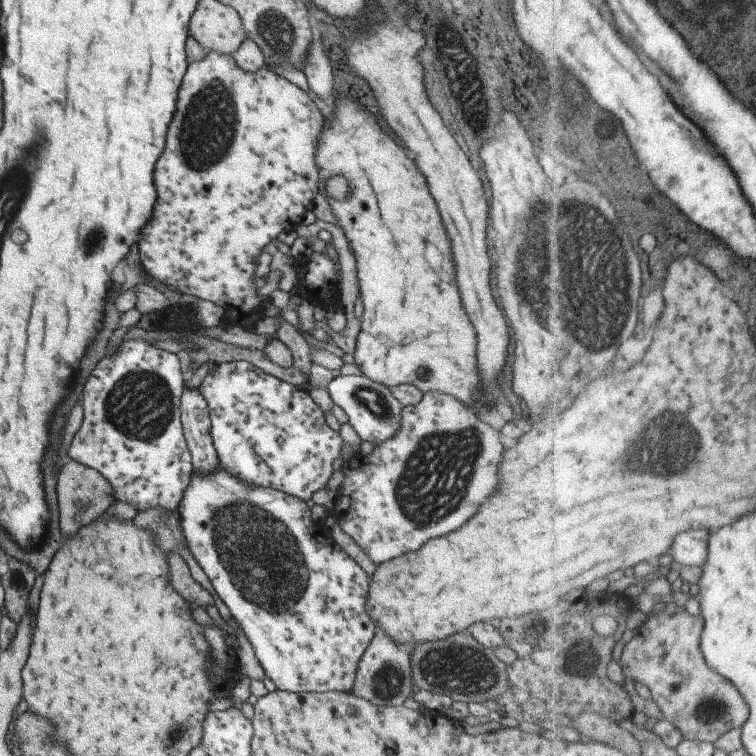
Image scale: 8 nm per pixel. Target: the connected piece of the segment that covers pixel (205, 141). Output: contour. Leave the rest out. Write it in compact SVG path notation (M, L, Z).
M207 51L206 56L200 62L193 62L188 66L180 92L178 92L178 106L174 112L174 118L168 128L168 140L166 140L166 150L156 162L154 170L154 182L158 190L158 202L154 208L154 218L147 221L142 234L140 234L137 244L141 266L146 273L149 273L158 283L172 288L180 294L192 294L196 298L210 300L218 306L222 306L226 314L226 323L229 326L238 324L244 326L248 318L258 314L262 301L257 297L257 288L254 285L256 261L262 252L262 248L272 238L278 235L296 230L300 226L305 212L311 210L312 202L316 194L323 192L320 186L318 165L315 163L315 148L317 138L323 127L324 116L320 109L308 93L283 77L279 77L268 67L264 66L257 71L245 71L236 61L233 55Z

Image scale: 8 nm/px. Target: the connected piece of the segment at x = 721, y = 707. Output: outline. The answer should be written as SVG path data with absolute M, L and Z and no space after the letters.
M672 601L663 609L658 605L649 614L648 621L635 631L635 637L627 644L620 664L626 677L652 690L653 699L666 718L676 722L680 714L692 712L704 722L704 726L696 728L722 728L724 732L748 724L752 709L744 694L733 680L716 672L705 657L704 616L692 615L684 606Z

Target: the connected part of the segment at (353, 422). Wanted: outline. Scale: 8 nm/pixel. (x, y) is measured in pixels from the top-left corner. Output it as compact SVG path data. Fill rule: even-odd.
M340 375L328 384L327 391L334 404L345 410L349 418L348 423L362 441L367 440L377 445L393 437L398 430L404 406L394 398L391 389L386 385L377 383L366 375Z

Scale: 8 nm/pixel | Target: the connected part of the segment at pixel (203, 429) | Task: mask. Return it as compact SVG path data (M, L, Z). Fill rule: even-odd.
M199 387L185 388L181 396L181 423L183 424L183 431L187 447L191 452L191 459L193 464L193 474L202 473L207 475L217 469L219 465L219 458L217 457L217 450L213 445L211 437L211 418L209 415L209 406L207 400L201 395Z

